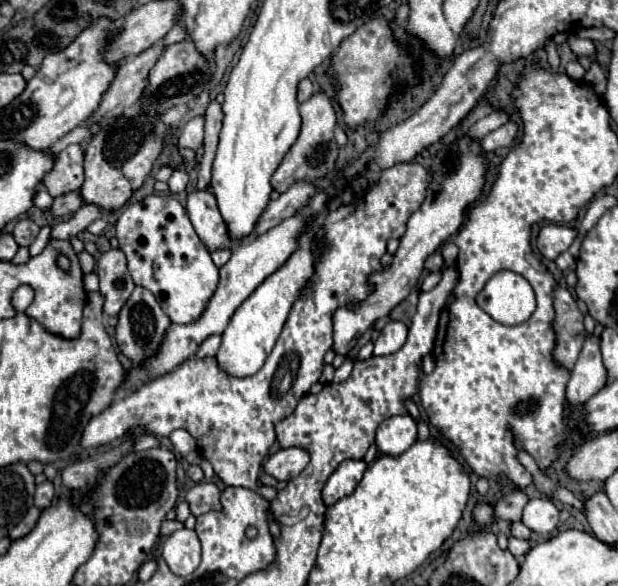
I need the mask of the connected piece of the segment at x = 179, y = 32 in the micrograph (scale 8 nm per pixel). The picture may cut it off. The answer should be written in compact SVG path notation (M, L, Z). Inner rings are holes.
M177 25L169 31L167 37L163 39L163 44L169 46L181 42L187 38L187 32L182 25Z

